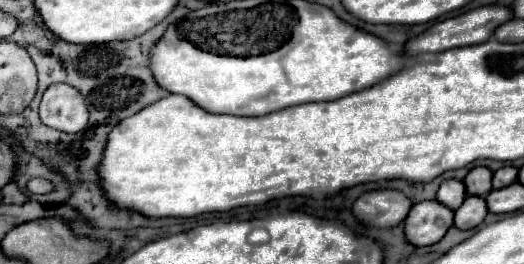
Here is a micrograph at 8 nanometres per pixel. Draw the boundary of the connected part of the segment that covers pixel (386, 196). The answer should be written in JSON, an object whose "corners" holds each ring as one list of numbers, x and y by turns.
{"corners":[[375,190,357,198,353,216,365,226,393,228,405,220,411,202,397,190]]}

